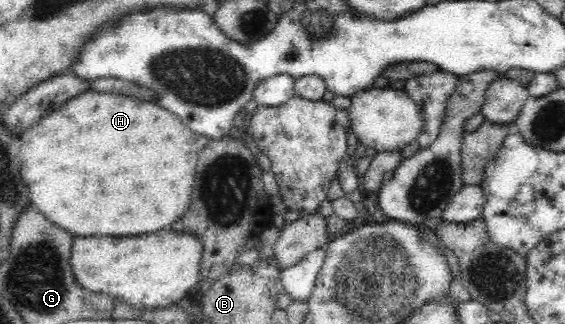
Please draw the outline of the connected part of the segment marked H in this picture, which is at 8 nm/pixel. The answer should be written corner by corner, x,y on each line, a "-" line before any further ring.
84,92
70,101
46,114
44,118
37,120
21,137
24,146
19,152
19,162
22,166
20,174
32,202
38,206
38,210
58,228
72,232
76,236
138,236
138,234
154,234
162,228
166,228
172,222
178,222
188,204
190,204
190,192
192,192
192,182
196,174
196,160
198,160
199,150
196,148
196,135
184,126
184,123
168,110
162,110
156,104
150,102
140,102
130,96
114,96
114,94
96,94
96,92

